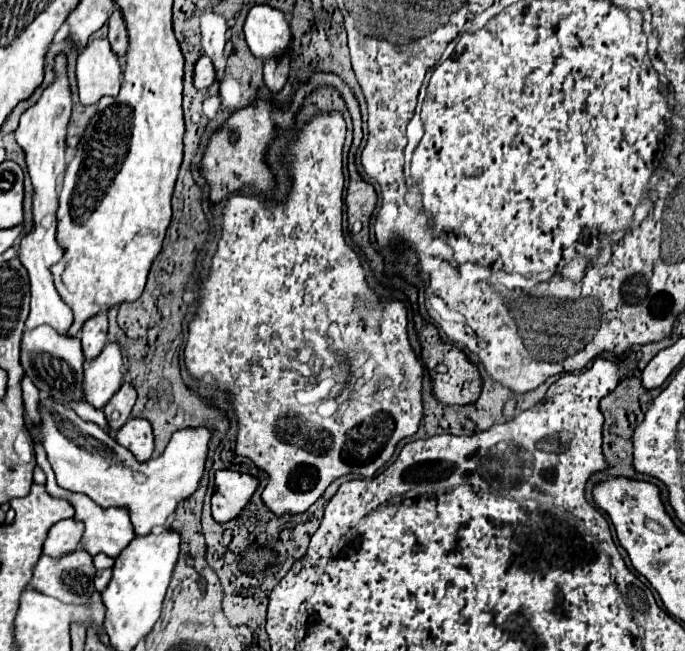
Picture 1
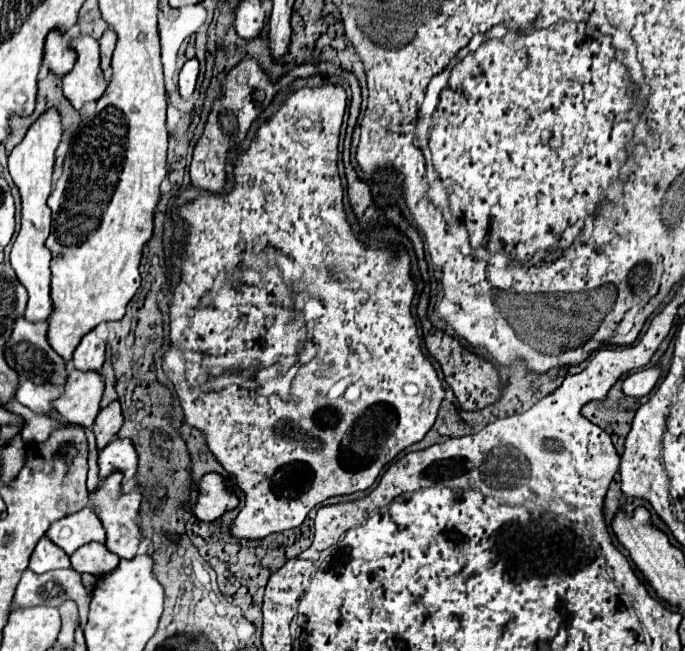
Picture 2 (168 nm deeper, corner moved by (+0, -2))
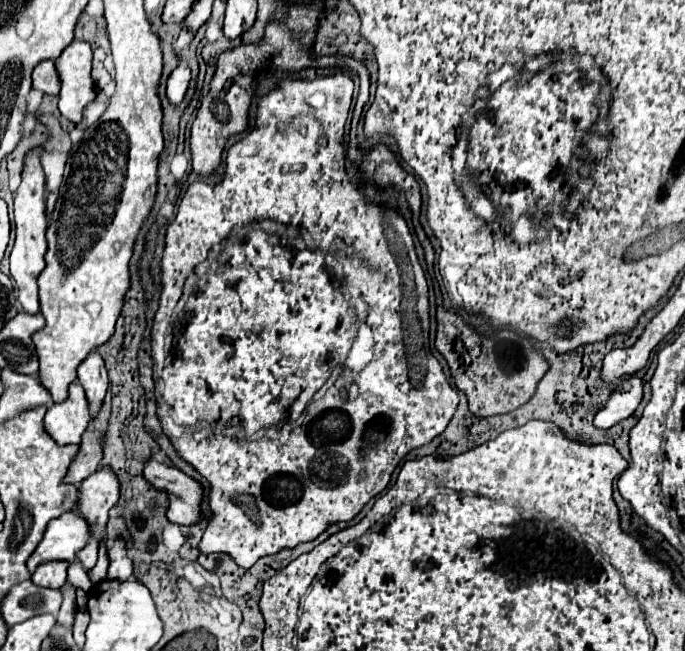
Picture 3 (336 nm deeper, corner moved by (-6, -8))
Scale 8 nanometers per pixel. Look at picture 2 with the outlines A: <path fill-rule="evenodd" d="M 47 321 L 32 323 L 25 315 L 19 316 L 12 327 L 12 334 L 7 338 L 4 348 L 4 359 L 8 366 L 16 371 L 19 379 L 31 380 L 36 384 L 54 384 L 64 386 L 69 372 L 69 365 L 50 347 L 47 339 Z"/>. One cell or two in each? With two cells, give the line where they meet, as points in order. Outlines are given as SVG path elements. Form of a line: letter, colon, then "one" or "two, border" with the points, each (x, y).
A: one

